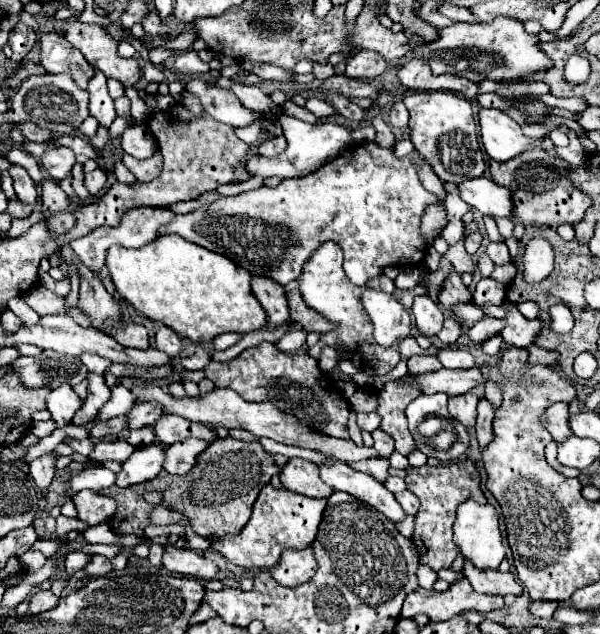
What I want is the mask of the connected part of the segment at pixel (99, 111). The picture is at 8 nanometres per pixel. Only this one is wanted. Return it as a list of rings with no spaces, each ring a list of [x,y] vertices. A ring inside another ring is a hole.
[[[96,71],[96,75],[90,79],[88,93],[90,93],[90,115],[96,117],[102,127],[110,127],[112,121],[116,119],[116,111],[114,111],[114,101],[106,89],[104,73]]]

